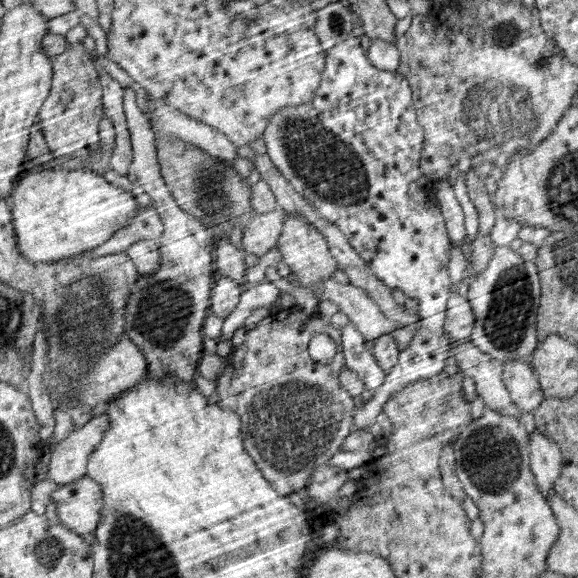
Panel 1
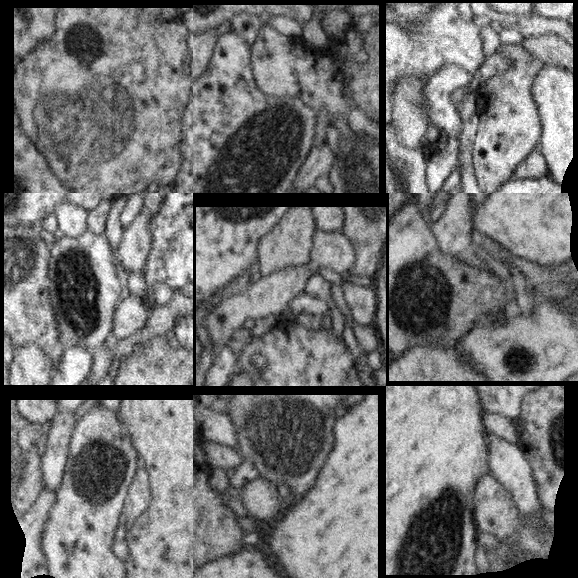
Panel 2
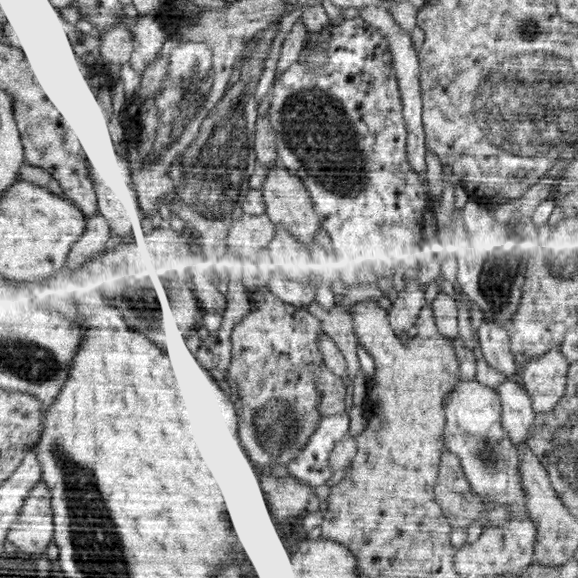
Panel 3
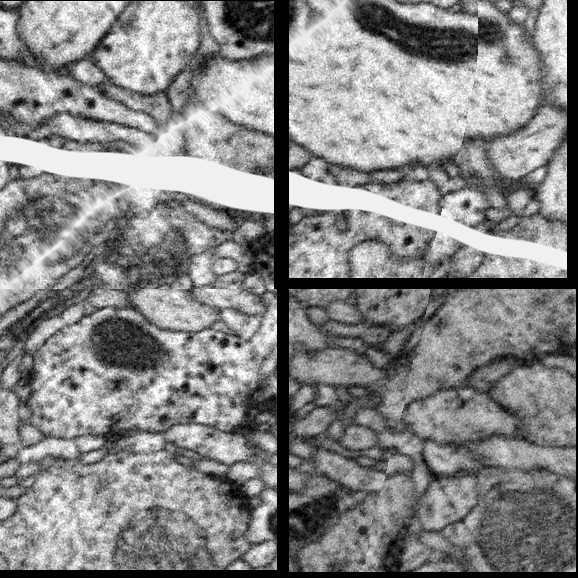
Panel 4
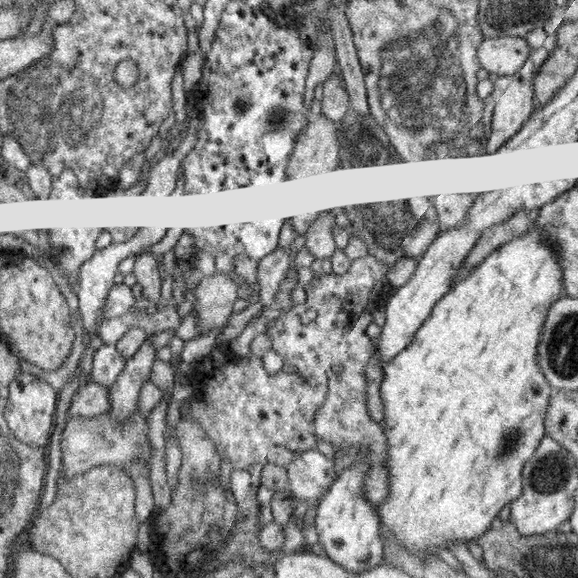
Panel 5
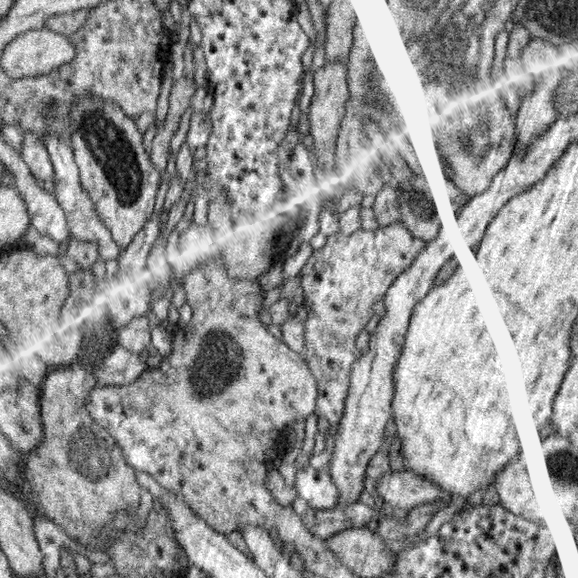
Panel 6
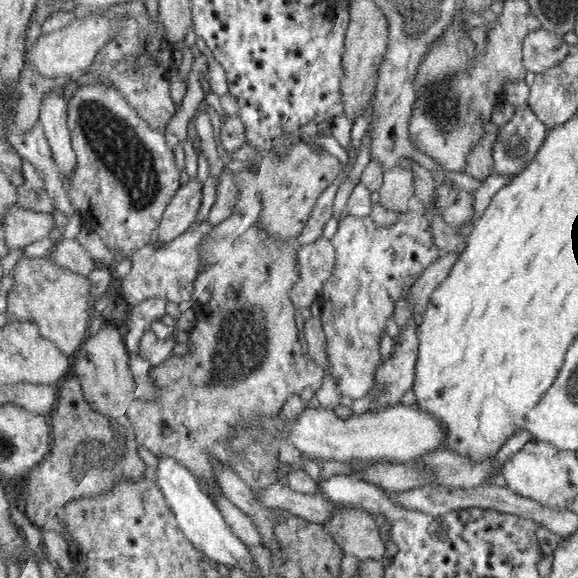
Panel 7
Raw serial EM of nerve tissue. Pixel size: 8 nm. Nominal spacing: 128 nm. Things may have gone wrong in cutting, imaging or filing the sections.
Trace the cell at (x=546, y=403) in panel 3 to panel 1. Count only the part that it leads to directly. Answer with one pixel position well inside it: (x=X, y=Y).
(x=556, y=363)

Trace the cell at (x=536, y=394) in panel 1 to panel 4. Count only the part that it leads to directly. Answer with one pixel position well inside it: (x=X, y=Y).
(x=327, y=462)

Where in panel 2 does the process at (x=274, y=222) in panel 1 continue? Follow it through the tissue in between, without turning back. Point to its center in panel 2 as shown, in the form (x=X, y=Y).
(x=332, y=250)

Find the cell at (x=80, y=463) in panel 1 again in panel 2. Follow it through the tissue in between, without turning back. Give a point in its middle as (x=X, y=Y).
(x=508, y=463)

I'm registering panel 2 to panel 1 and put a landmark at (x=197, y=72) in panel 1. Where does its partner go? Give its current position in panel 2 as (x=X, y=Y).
(x=373, y=77)

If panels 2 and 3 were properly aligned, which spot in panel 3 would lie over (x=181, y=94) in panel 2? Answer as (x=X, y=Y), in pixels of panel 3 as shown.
(x=430, y=80)

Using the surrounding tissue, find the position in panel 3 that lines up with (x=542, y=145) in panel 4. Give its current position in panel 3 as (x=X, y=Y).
(x=223, y=576)

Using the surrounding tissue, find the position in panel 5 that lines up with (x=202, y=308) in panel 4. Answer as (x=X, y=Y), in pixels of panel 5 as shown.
(x=295, y=239)

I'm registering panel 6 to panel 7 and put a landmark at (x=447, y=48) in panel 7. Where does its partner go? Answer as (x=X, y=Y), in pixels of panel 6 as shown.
(x=450, y=57)

